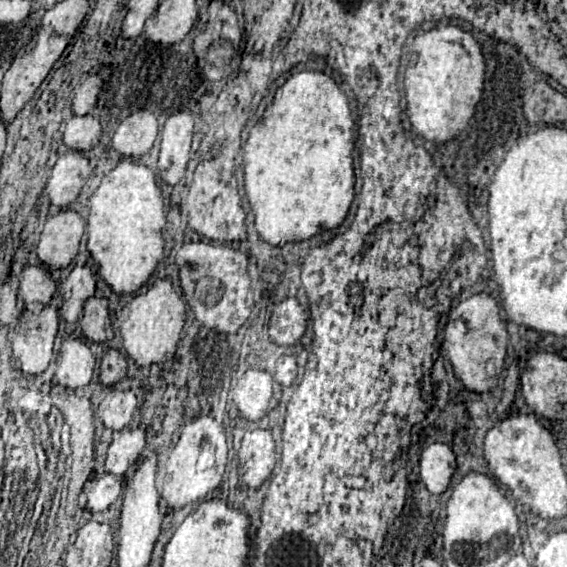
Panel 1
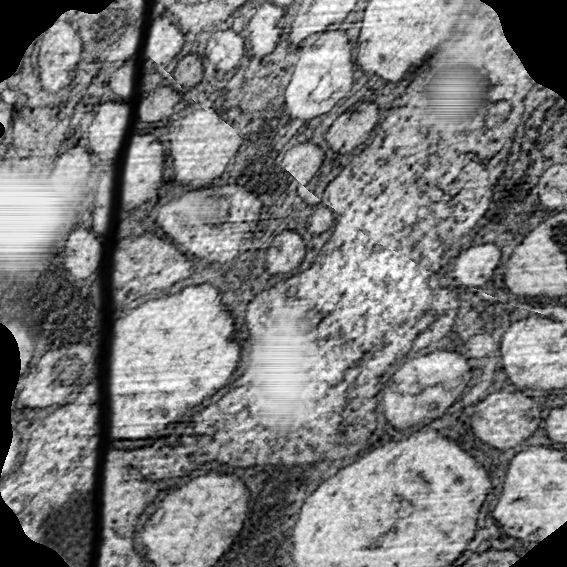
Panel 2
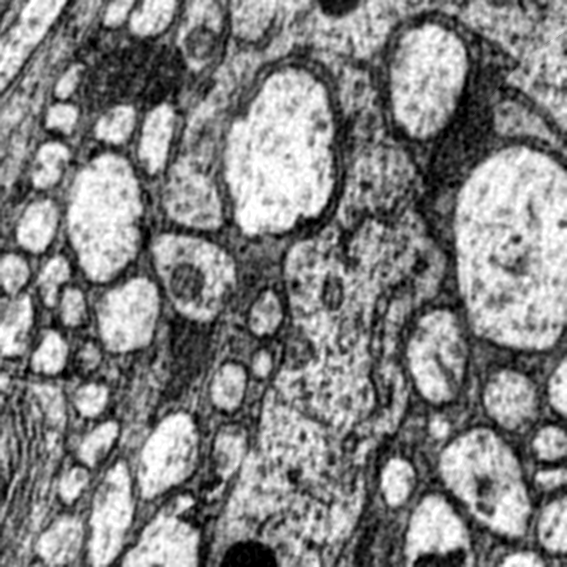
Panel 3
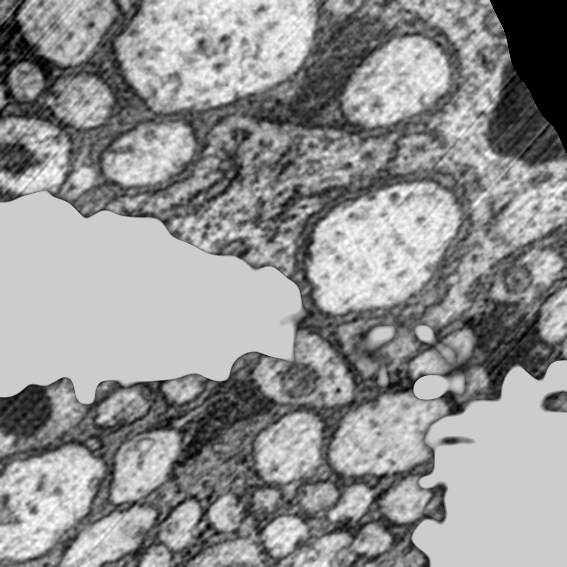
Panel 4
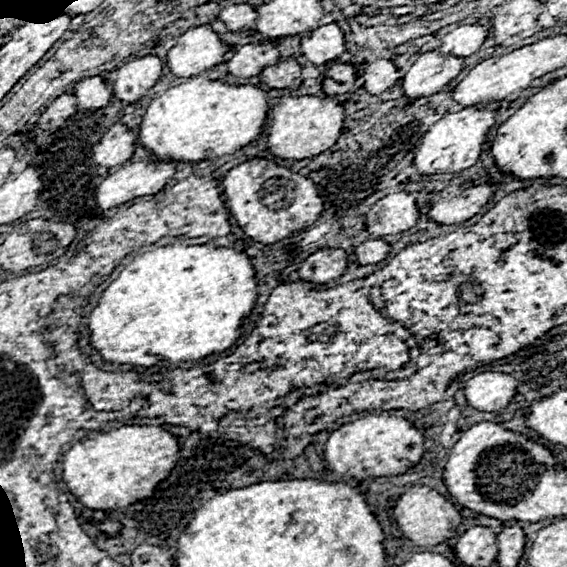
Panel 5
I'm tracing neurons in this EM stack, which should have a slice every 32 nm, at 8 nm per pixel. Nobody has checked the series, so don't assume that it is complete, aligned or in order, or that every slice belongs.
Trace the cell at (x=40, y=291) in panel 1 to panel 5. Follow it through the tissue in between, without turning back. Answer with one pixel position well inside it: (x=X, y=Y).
(x=242, y=16)

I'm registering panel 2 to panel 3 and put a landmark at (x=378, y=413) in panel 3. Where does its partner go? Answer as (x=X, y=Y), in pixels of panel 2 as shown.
(x=433, y=306)

